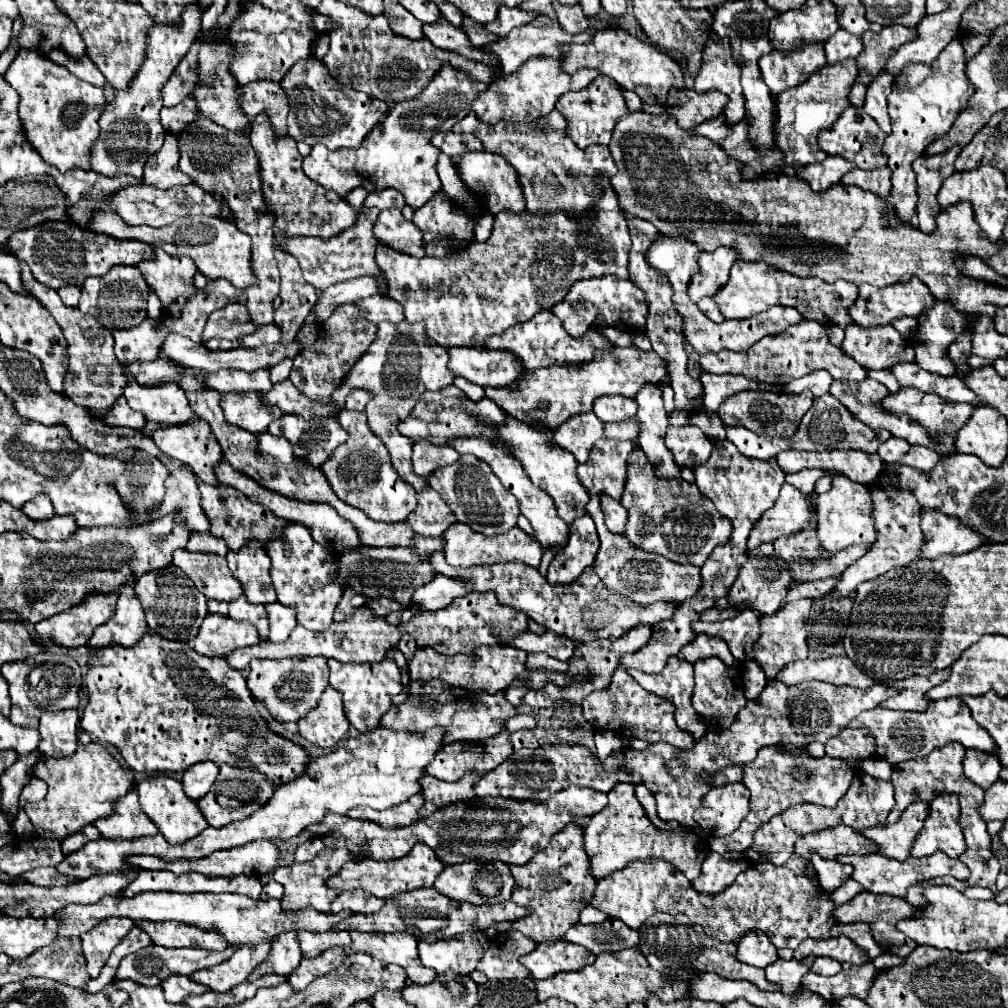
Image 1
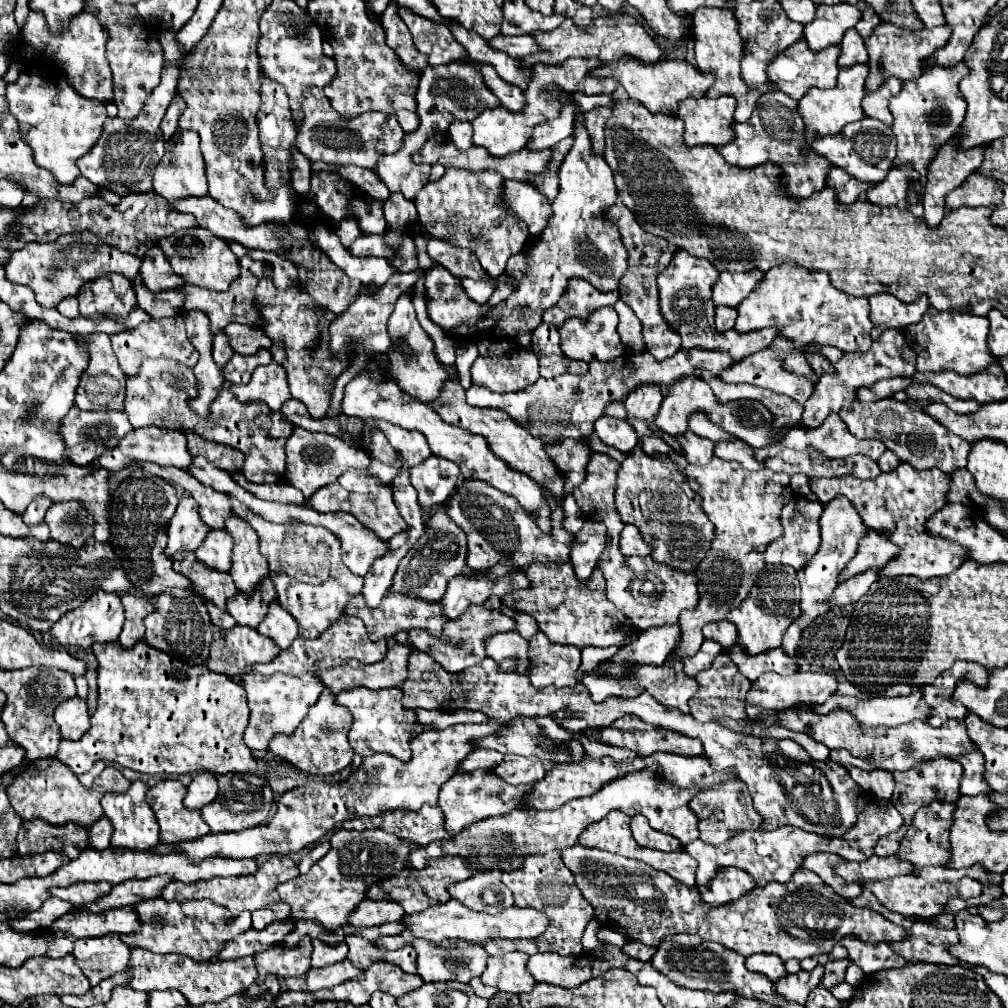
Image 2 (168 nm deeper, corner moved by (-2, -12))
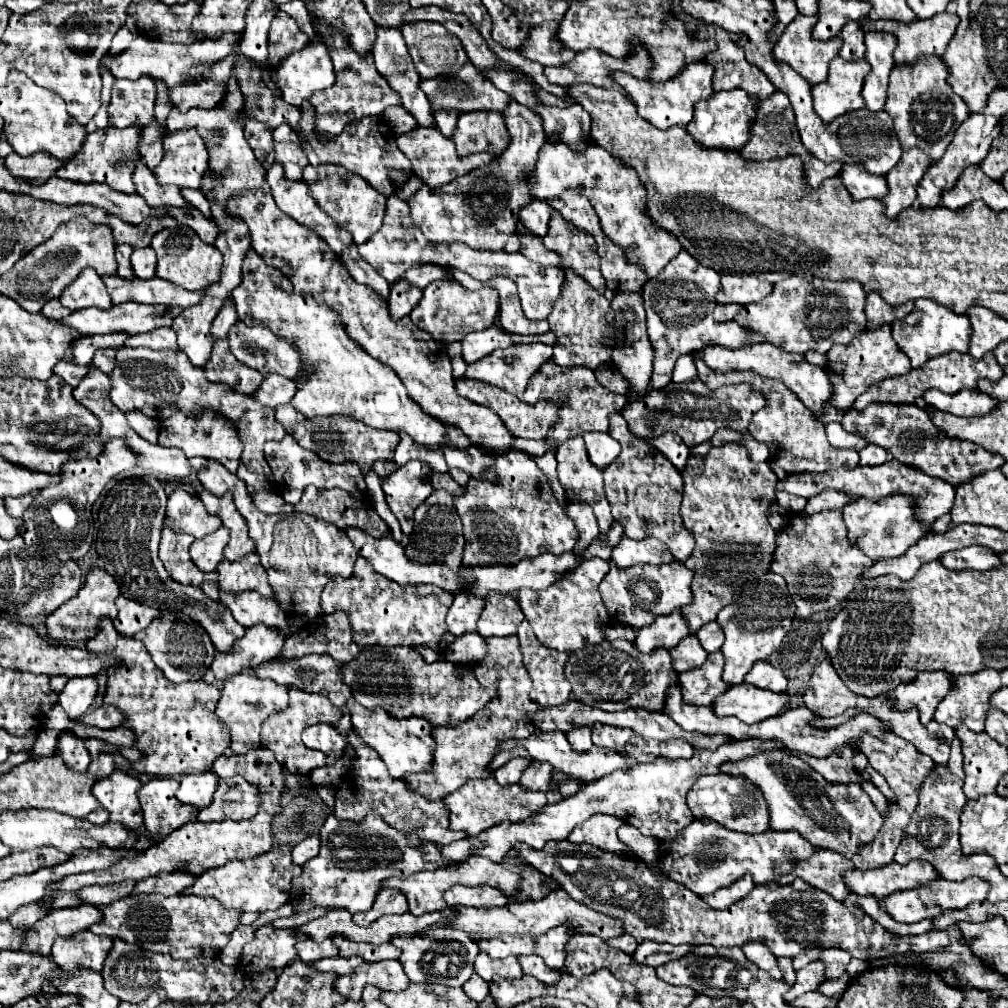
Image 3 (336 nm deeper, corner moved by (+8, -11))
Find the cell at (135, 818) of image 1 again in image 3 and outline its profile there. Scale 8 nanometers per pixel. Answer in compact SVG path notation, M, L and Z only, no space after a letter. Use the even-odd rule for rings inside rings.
M114 770L110 776L94 782L94 796L110 814L110 822L120 822L128 830L142 826L142 810L138 802L140 780L122 770Z

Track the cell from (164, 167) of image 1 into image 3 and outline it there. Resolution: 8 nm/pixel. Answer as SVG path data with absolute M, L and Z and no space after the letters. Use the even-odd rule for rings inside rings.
M196 128L168 134L162 146L164 158L154 170L156 180L160 184L200 188L200 180L208 170L208 148Z

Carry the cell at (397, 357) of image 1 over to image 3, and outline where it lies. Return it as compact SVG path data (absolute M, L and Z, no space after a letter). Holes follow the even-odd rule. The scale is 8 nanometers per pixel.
M408 280L394 282L390 286L390 296L388 296L390 316L394 316L394 320L408 316L412 308L420 302L420 298L422 298L422 288L410 284Z

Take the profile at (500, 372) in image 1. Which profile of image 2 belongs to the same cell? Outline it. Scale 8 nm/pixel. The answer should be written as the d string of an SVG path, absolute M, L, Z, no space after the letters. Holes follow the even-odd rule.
M516 349L504 361L488 361L478 357L472 365L472 383L484 385L494 393L520 391L538 381L538 359L532 349Z

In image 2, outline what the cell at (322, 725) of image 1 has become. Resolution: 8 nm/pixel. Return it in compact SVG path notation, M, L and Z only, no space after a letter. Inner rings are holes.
M324 689L324 693L320 695L320 701L310 709L308 717L305 717L297 727L296 733L274 737L268 745L268 749L276 757L290 761L292 765L296 765L298 769L302 769L306 773L332 775L352 763L354 753L352 753L352 747L348 745L350 725L352 725L352 715L348 713L348 709L338 705L334 701L334 695L328 689ZM324 725L328 725L328 729L322 729ZM290 745L292 745L292 749L290 749Z

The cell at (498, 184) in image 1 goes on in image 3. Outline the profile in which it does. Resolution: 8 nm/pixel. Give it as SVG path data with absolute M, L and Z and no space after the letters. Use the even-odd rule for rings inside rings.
M534 200L532 204L528 204L526 208L522 208L520 212L520 224L534 232L536 236L546 236L548 232L548 222L552 216L552 208L548 204L542 204L542 200Z

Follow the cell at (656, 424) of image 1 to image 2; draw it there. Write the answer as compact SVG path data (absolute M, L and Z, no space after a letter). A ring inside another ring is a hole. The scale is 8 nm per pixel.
M642 385L640 389L634 389L628 395L628 401L624 401L624 407L630 419L646 421L650 429L662 437L664 431L660 431L654 423L656 413L660 411L660 405L662 405L662 389L656 389L656 385Z

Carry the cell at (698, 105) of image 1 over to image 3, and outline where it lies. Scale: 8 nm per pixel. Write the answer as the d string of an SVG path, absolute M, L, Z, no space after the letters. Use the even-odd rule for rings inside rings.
M736 88L728 92L716 92L710 100L702 100L696 104L694 110L694 120L686 130L700 142L706 144L708 148L730 148L730 150L740 150L748 140L750 140L750 128L756 120L760 100L754 100L748 96L746 90Z

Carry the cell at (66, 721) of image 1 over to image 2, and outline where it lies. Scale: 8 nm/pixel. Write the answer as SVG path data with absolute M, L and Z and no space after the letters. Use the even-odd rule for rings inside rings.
M74 697L74 701L64 701L64 705L58 705L54 719L60 727L60 737L66 741L80 741L90 725L88 707L78 697Z

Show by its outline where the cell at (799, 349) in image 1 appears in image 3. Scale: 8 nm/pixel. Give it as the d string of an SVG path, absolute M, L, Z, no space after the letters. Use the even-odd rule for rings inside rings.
M946 352L942 356L930 358L922 368L914 368L912 372L908 372L904 376L886 378L882 382L874 384L874 388L868 388L862 396L858 396L858 400L854 402L854 410L864 410L872 402L880 402L880 404L914 404L916 398L920 398L930 388L936 388L936 390L940 390L944 394L956 394L962 388L976 388L978 380L982 380L982 378L998 380L1000 376L1004 376L1004 370L994 360L994 352L986 352L986 356L982 356L982 360L976 360L970 354Z

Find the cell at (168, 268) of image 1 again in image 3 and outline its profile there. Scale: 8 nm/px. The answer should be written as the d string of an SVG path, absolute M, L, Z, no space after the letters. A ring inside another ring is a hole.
M140 248L134 250L130 256L132 270L138 278L152 278L156 274L156 254L152 248Z

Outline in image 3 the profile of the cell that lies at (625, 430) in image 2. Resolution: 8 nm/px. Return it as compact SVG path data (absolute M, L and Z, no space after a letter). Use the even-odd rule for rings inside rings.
M588 432L584 434L584 442L588 448L588 458L590 462L604 470L608 464L614 462L614 458L620 452L620 444L616 440L612 440L612 436L608 432Z

